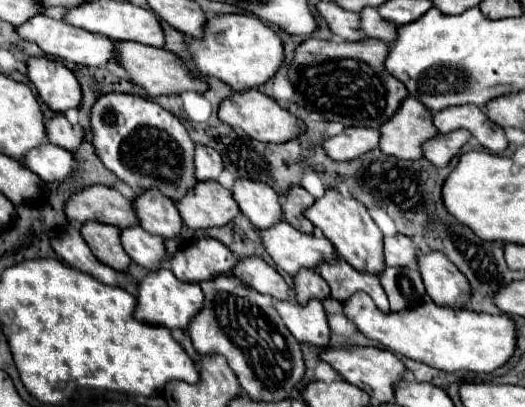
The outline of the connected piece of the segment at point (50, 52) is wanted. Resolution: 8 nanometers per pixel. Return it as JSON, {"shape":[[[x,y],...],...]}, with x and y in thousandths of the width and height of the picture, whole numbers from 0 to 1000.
{"shape":[[[63,39],[59,49],[51,49],[44,64],[32,69],[36,88],[48,98],[67,103],[90,138],[112,143],[112,147],[128,147],[139,157],[154,157],[154,162],[200,162],[204,152],[223,152],[223,133],[219,133],[219,103],[196,84],[177,84],[166,79],[158,69],[143,69],[120,49],[101,49],[93,39]]]}

